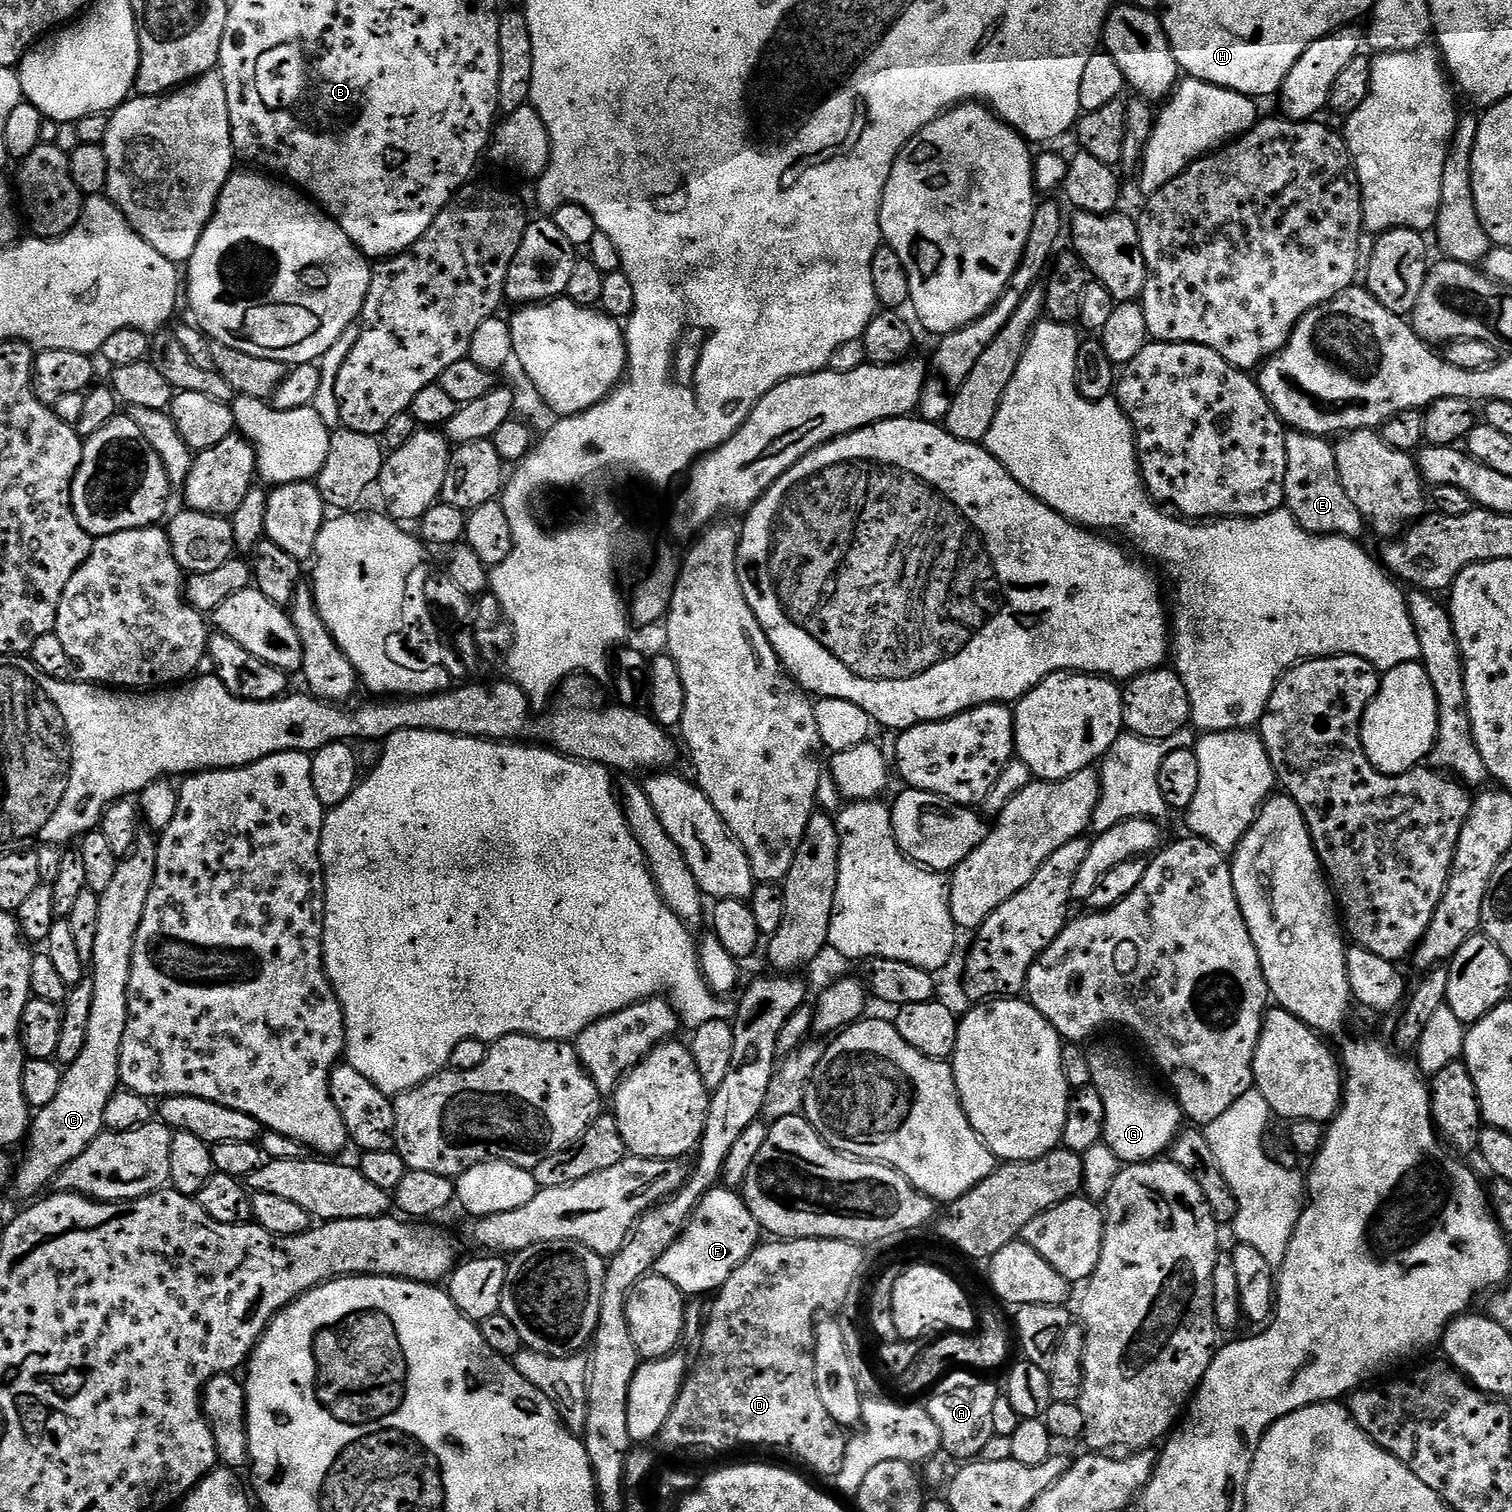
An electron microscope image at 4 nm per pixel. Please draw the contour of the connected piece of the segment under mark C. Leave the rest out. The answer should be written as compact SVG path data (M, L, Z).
M141 831L131 852L117 863L110 886L99 893L98 938L94 938L90 965L90 979L94 986L90 1030L86 1030L86 1046L82 1046L82 1054L63 1069L62 1086L54 1102L31 1117L26 1137L28 1153L14 1172L14 1192L16 1188L24 1202L39 1197L45 1191L43 1188L51 1185L57 1174L105 1131L106 1102L110 1102L112 1095L121 1087L120 1051L122 1034L126 1034L132 951L136 931L142 922L142 910L146 910L146 898L150 898L150 890L154 886L157 843L157 837L151 831Z

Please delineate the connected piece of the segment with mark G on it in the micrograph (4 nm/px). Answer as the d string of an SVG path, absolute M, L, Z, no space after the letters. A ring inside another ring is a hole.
M1108 1048L1091 1049L1088 1061L1091 1087L1099 1090L1106 1106L1103 1143L1124 1164L1142 1164L1163 1157L1182 1131L1180 1105L1171 1095L1155 1092L1118 1053Z

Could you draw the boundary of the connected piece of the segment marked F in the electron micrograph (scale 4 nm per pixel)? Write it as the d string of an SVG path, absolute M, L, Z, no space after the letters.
M717 1186L700 1200L676 1241L656 1260L655 1275L674 1282L685 1297L715 1294L730 1278L730 1274L746 1262L746 1258L761 1243L762 1229L746 1206L739 1191Z

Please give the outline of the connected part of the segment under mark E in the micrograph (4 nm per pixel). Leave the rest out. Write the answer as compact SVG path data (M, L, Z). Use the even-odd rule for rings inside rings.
M1295 430L1287 433L1284 502L1292 517L1307 532L1313 532L1316 536L1347 536L1350 540L1359 541L1360 535L1366 532L1362 514L1358 514L1358 506L1354 506L1354 502L1346 498L1346 490L1342 490L1336 449L1325 437Z

